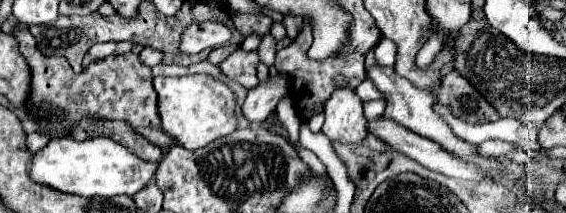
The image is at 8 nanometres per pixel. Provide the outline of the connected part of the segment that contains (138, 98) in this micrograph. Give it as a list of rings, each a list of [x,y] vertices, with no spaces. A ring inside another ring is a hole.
[[[20,23],[16,31],[16,39],[20,43],[20,53],[26,57],[32,69],[32,89],[28,111],[38,119],[38,131],[52,137],[68,137],[76,119],[82,115],[96,115],[104,119],[122,119],[128,121],[134,131],[146,137],[150,143],[158,147],[172,147],[176,143],[162,129],[162,119],[158,115],[158,93],[152,87],[150,67],[138,61],[138,55],[132,51],[126,55],[110,57],[104,61],[92,61],[88,69],[82,73],[74,73],[70,63],[62,57],[46,57],[28,31],[26,25]]]

